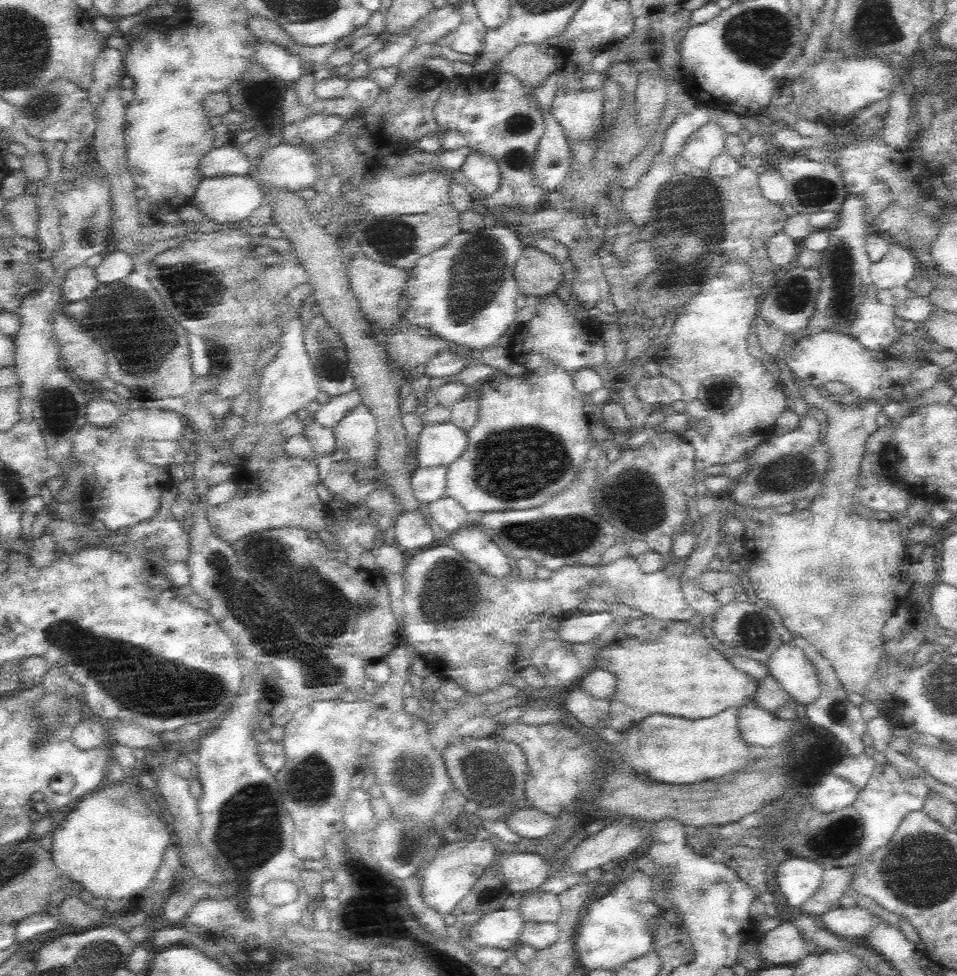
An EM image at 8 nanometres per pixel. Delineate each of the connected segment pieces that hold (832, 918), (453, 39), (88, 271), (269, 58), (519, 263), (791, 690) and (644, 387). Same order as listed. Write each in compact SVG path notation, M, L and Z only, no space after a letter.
M832 908L828 910L822 918L818 918L824 926L824 930L838 934L838 936L848 936L848 938L866 938L868 930L876 926L874 922L882 920L880 916L870 914L870 910L864 908Z
M464 2L460 12L462 12L462 24L458 26L456 32L450 32L450 36L444 36L436 48L446 46L458 54L478 56L484 50L484 40L486 40L488 28L480 22L474 2Z
M86 266L72 268L72 272L68 272L68 278L60 288L62 302L78 302L78 300L90 296L92 292L96 292L98 286L100 286L100 282L96 280L94 268L86 268Z
M260 42L260 46L256 48L254 62L260 64L270 74L278 76L286 84L296 84L296 80L304 72L302 58L296 54L290 54L286 48L280 48L278 44Z
M526 244L514 266L514 280L520 294L546 296L556 292L560 284L564 286L564 270L556 258Z
M780 644L766 660L770 676L780 688L800 704L814 704L820 698L818 670L804 650L792 644Z
M652 374L640 380L640 386L636 392L632 392L632 396L640 398L644 404L672 406L676 400L682 400L682 388L676 380L668 380L662 374Z

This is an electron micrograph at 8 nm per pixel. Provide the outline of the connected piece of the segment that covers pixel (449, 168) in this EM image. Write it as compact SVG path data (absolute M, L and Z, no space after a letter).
M458 148L458 150L446 150L436 154L436 160L428 164L418 164L416 160L412 160L412 152L404 152L402 154L402 162L396 166L398 174L422 174L426 170L442 170L446 174L454 174L456 170L462 168L466 156L472 152L472 148Z

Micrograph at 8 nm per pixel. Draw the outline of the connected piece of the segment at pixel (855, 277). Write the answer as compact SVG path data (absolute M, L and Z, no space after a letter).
M850 194L844 200L842 210L838 212L840 220L830 230L830 244L822 252L822 260L818 264L818 270L822 274L820 294L816 298L816 312L810 318L808 336L820 334L820 330L840 330L844 334L854 334L854 338L868 350L886 354L886 350L898 342L902 332L894 326L894 308L882 306L878 300L878 288L872 284L870 278L870 266L874 264L866 252L866 242L874 230L874 226L868 220L868 210L862 200L862 196Z

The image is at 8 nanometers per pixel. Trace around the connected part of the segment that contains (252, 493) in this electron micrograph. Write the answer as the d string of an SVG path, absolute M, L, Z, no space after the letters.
M284 452L284 454L276 454L264 472L250 472L248 458L246 458L244 466L234 476L238 482L238 490L234 498L220 506L212 506L208 510L208 522L212 532L228 546L238 544L246 536L254 536L258 532L268 532L276 528L332 532L338 522L332 520L330 506L318 498L316 488L322 482L318 464L320 458L316 458L314 462L306 462L302 458L290 458Z

